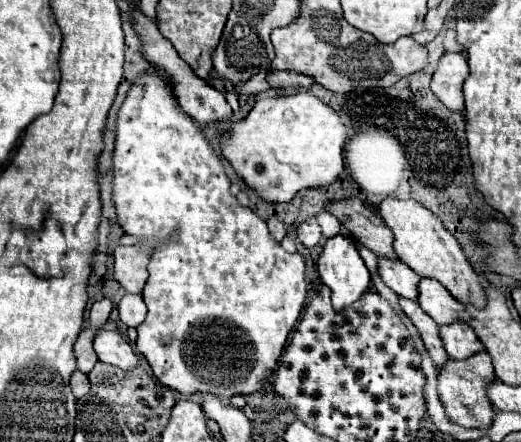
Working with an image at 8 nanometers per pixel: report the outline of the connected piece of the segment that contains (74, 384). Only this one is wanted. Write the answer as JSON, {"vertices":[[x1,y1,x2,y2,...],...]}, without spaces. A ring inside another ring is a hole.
{"vertices":[[75,372,73,376,71,376,71,390,73,390,73,394,77,396,77,398,81,398,81,396,85,396,87,392,89,392,89,380,87,380,87,376,83,374,83,372]]}

